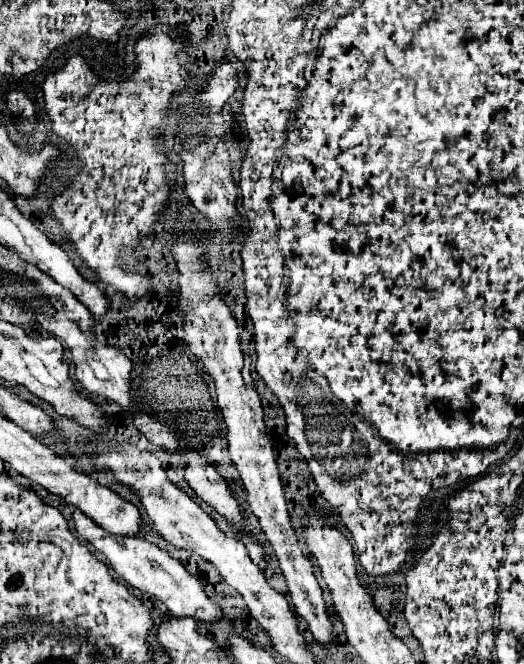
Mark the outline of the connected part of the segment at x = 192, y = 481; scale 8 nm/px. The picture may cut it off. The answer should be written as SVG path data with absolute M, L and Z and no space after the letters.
M183 452L183 456L187 464L185 480L193 492L243 532L243 516L237 500L227 488L227 482L213 470L207 458L201 458L197 452Z

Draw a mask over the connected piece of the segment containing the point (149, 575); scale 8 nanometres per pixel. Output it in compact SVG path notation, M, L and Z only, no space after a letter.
M73 508L73 522L77 526L77 534L85 542L89 542L95 550L105 554L107 564L115 570L115 574L119 578L123 578L127 584L141 590L143 594L151 594L151 596L159 598L175 618L191 616L195 620L207 620L207 622L215 622L221 618L219 606L213 604L205 596L201 582L195 576L191 576L175 558L171 558L167 550L161 550L159 546L155 546L139 536L111 534L111 532L103 530L99 524L95 524L95 520L91 520L79 508Z

